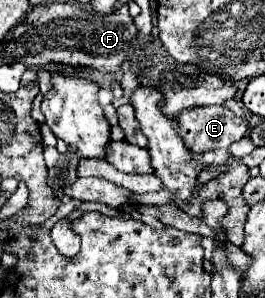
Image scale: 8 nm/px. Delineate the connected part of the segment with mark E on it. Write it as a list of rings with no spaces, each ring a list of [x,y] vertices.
[[[201,105],[201,109],[185,109],[175,117],[177,133],[193,153],[209,149],[227,149],[231,143],[243,139],[249,123],[233,115],[223,105]]]

